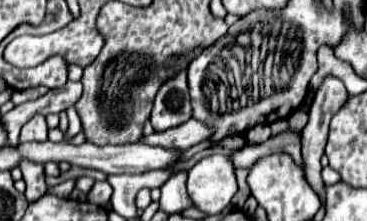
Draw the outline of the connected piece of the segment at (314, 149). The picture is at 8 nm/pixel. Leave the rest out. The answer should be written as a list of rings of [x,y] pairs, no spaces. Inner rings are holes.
[[[325,77],[325,81],[321,83],[319,91],[315,93],[313,97],[313,103],[309,107],[309,123],[305,125],[305,129],[301,131],[301,149],[303,149],[303,175],[305,175],[305,181],[311,183],[311,189],[315,189],[317,197],[321,199],[321,203],[325,205],[325,185],[323,185],[323,179],[321,179],[321,165],[319,165],[319,159],[325,151],[325,145],[327,145],[327,133],[329,133],[329,121],[331,117],[343,107],[343,103],[347,101],[347,89],[343,85],[343,81],[335,79],[335,77]]]

